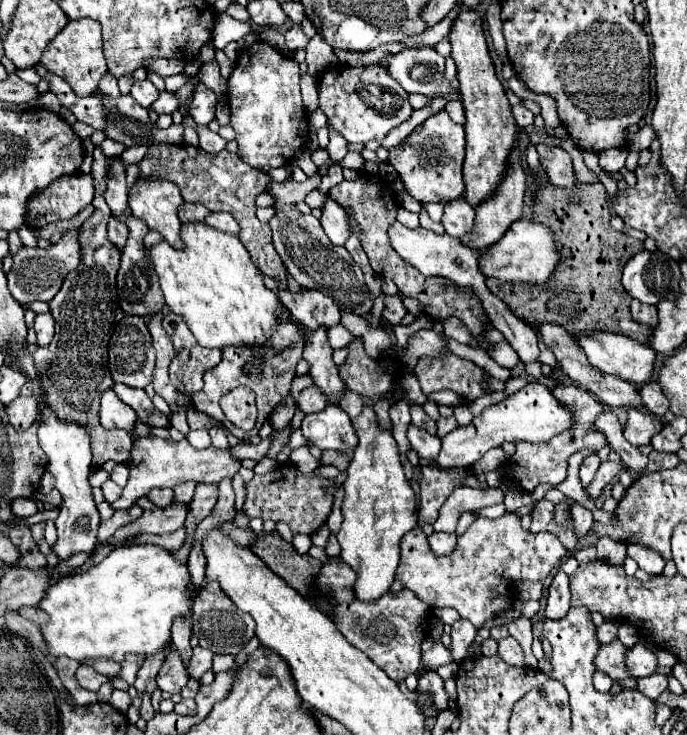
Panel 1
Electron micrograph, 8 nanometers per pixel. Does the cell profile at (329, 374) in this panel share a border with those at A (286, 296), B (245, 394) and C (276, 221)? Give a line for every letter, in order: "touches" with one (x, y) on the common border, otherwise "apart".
A: touches (319, 326)
B: apart
C: apart

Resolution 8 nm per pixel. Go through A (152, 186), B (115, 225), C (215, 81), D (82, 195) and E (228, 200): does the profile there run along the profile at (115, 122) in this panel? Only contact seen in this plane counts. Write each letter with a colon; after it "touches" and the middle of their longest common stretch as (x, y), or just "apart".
A: apart
B: apart
C: apart
D: apart
E: touches (165, 143)

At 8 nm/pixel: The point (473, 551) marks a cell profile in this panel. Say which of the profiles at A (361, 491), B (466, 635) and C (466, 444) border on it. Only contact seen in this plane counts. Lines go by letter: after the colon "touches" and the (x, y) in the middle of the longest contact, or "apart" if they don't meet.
A: touches (399, 550)
B: touches (470, 622)
C: apart

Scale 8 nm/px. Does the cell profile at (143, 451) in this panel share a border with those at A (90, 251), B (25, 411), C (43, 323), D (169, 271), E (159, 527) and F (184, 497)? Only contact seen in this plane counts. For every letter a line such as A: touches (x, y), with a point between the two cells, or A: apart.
A: touches (130, 452)
B: apart
C: apart
D: apart
E: touches (138, 498)
F: touches (184, 482)

